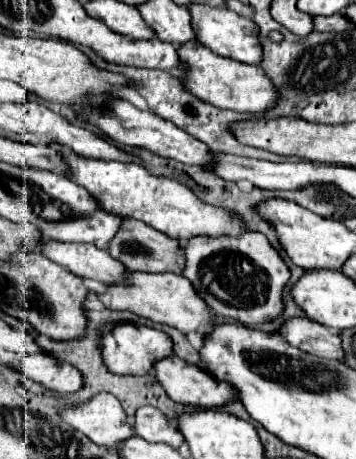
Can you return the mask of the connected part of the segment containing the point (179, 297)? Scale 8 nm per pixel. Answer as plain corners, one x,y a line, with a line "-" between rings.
133,271
133,273
129,273
129,281
121,281
121,285
109,285
103,293
97,293
97,297
103,301
103,305
107,309
131,311
131,313
151,319
155,323
167,323
185,335
191,331
199,331
201,335
205,335
213,329
213,325
209,323
209,319
211,319
209,307
195,293
193,285
183,275

